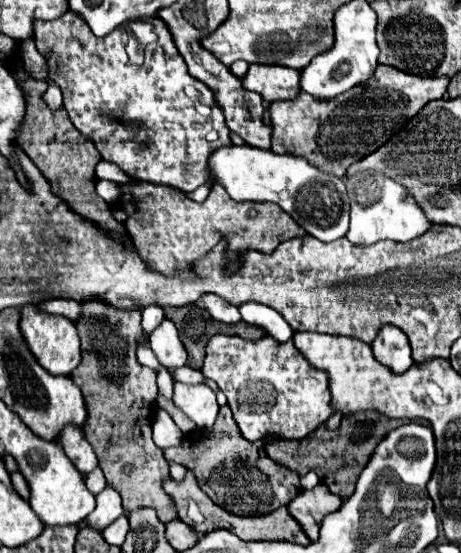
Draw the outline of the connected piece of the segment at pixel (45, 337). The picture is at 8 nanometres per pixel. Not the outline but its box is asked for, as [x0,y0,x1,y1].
[21,303,81,375]

